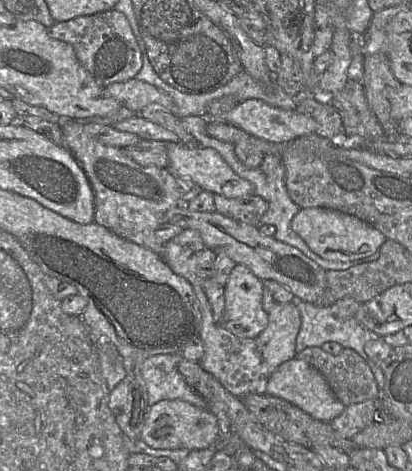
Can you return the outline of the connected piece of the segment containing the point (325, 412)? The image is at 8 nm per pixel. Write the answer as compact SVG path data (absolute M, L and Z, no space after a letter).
M293 358L281 364L267 381L266 394L279 397L299 407L314 419L330 422L339 416L345 405L335 396L323 375L307 362Z

